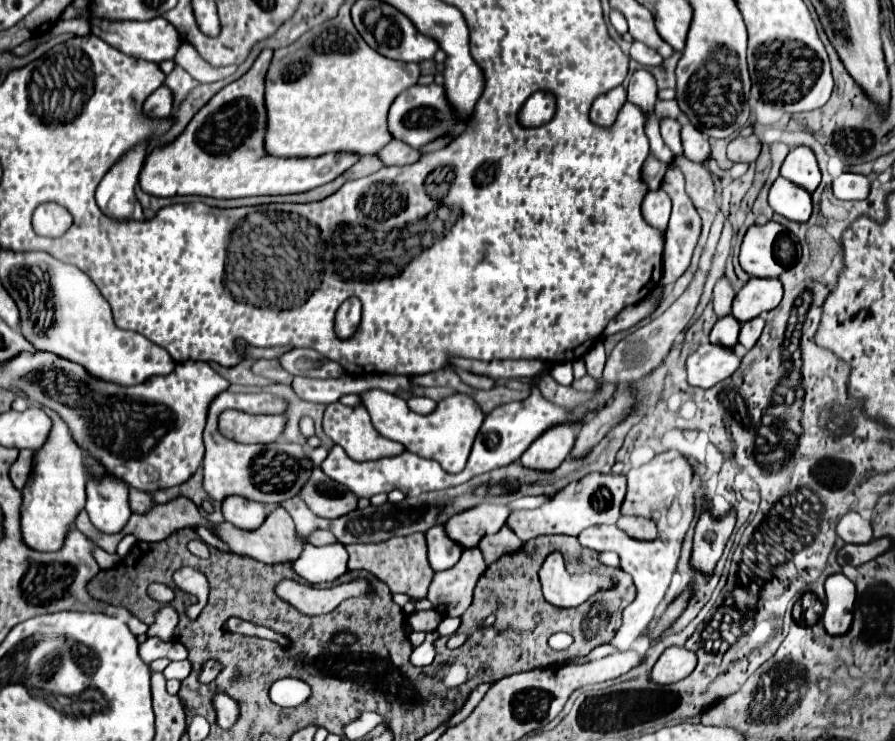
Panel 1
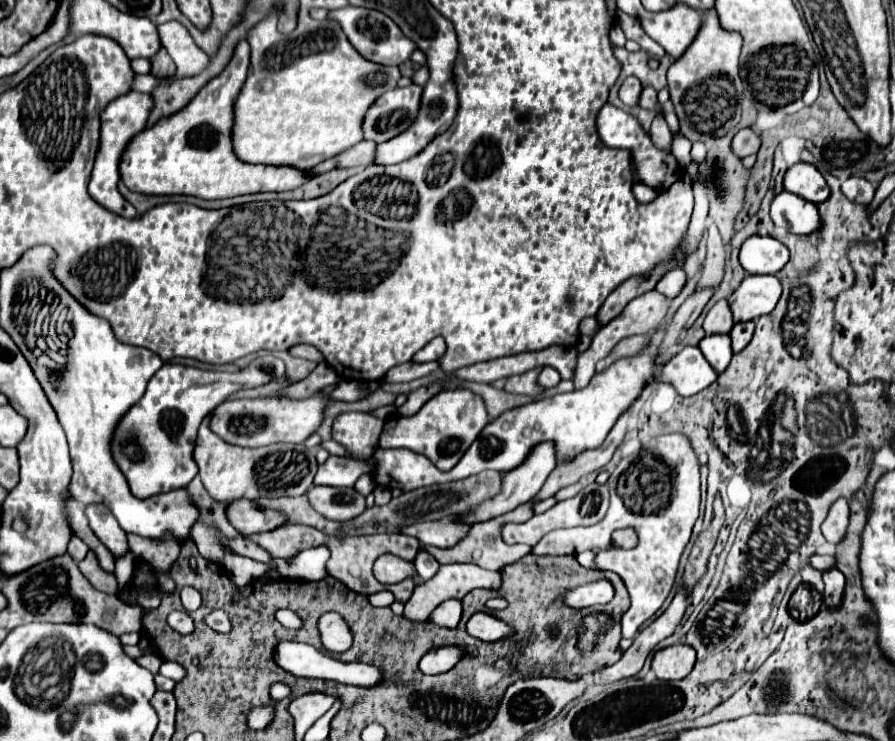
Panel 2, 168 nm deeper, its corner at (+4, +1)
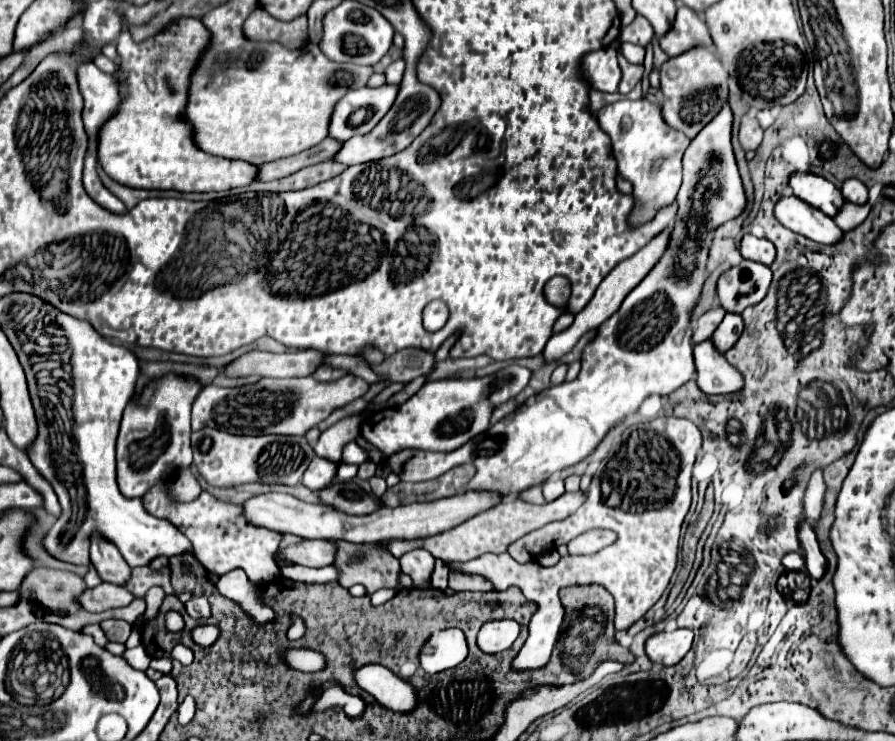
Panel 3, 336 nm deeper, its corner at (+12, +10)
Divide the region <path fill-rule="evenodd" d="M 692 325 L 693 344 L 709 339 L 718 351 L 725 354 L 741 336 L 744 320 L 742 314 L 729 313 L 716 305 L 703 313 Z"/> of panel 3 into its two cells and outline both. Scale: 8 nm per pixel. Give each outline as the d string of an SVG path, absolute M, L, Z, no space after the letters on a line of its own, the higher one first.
M716 305L712 309L709 309L707 313L703 313L696 322L692 323L693 344L701 343L701 341L705 341L706 339L712 340L715 329L719 327L726 313L728 312L723 307Z
M726 313L723 321L721 321L719 327L715 329L712 335L712 342L715 348L722 354L729 351L737 340L744 328L744 320L742 314L738 313Z

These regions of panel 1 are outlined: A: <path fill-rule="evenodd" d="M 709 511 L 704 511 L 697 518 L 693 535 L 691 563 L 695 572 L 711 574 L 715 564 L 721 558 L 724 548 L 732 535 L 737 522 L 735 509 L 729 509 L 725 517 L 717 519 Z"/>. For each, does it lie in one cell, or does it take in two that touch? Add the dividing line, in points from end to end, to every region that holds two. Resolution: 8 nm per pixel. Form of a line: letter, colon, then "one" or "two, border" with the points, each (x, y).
A: one

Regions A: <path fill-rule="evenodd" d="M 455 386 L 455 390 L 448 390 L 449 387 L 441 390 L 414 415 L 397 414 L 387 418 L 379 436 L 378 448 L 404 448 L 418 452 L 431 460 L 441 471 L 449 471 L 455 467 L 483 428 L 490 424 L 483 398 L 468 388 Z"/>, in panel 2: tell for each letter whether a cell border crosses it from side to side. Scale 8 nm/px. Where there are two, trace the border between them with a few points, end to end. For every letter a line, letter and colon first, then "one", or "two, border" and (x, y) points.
A: one

